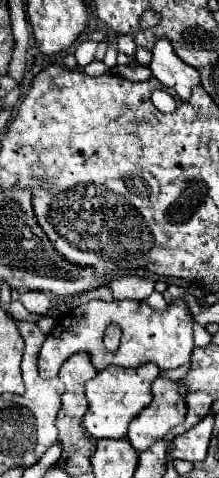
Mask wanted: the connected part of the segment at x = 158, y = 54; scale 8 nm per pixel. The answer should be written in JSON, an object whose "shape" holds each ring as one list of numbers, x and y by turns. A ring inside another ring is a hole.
{"shape":[[161,38,153,46,151,72,163,86,173,88,181,100,187,100,193,86,199,84,199,72,175,54,167,38]]}

